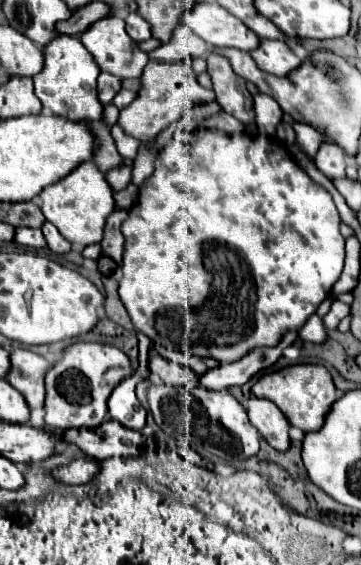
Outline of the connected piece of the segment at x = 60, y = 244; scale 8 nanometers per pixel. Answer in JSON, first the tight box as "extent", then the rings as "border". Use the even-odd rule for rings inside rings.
{"extent":[42,222,70,254],"border":[[[44,222],[42,232],[44,232],[46,244],[48,244],[48,248],[50,248],[52,252],[56,252],[56,254],[64,254],[64,252],[70,250],[70,242],[66,242],[66,238],[62,238],[62,234],[56,230],[54,224]]]}

